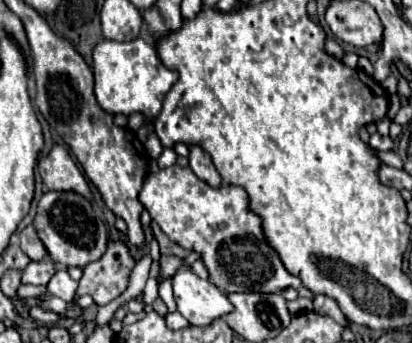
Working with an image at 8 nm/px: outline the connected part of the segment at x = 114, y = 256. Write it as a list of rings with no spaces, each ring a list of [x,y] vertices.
[[[110,236],[104,256],[84,266],[76,296],[90,294],[98,306],[106,306],[128,288],[134,266],[136,260],[130,254],[128,244]]]

